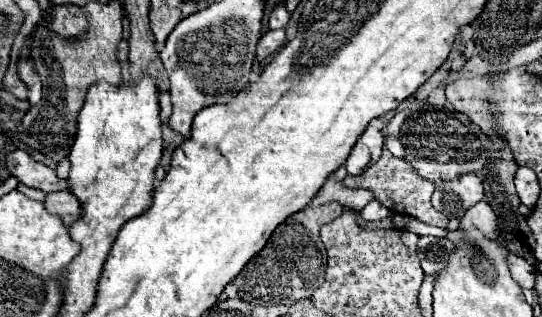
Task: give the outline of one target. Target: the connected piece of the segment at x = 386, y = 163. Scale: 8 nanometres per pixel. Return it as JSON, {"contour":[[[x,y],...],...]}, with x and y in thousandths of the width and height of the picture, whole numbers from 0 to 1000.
{"contour":[[[708,470],[705,495],[686,521],[679,527],[668,552],[642,552],[631,577],[649,577],[657,596],[679,596],[690,609],[690,628],[701,634],[708,653],[716,653],[723,672],[742,672],[742,678],[760,678],[760,685],[771,685],[775,697],[782,703],[793,703],[793,710],[804,710],[804,716],[819,716],[827,703],[827,691],[804,666],[793,640],[793,621],[801,609],[801,577],[797,571],[786,571],[779,558],[768,558],[768,539],[742,502],[727,495],[716,470]]]}

